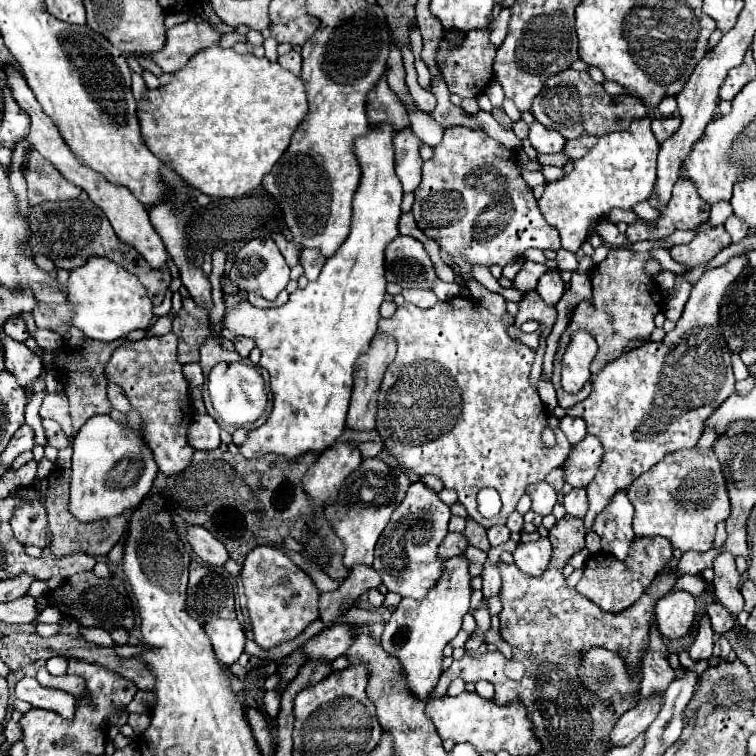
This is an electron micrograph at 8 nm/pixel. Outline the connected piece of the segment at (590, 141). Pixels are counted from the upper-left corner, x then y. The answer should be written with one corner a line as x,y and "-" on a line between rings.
583,135
579,139
569,139
565,145
565,153
571,155
571,159
581,159
593,145
597,145
597,137
595,135

